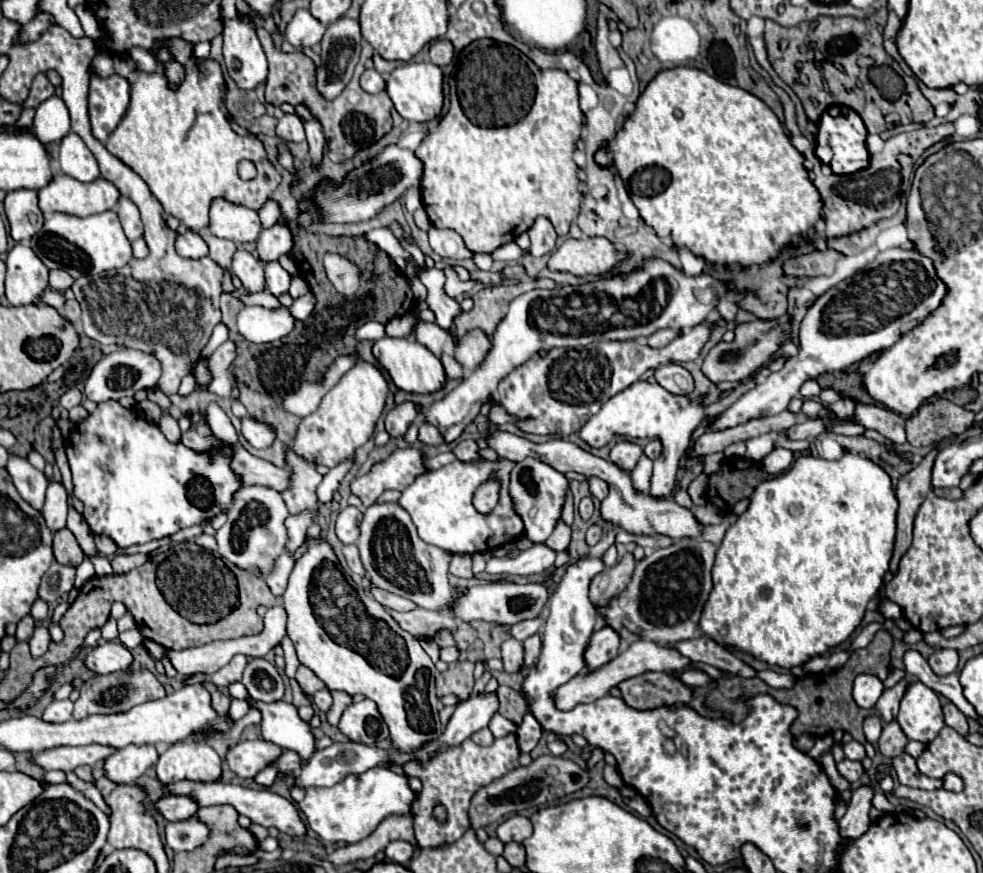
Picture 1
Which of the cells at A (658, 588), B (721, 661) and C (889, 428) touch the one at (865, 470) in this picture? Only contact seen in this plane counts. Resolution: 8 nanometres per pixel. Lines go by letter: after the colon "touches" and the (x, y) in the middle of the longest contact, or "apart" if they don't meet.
A: touches (710, 591)
B: touches (711, 639)
C: apart

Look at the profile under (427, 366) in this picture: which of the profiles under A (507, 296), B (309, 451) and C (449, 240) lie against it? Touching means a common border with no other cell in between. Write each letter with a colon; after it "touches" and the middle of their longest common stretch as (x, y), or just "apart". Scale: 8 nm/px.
A: apart
B: touches (383, 371)
C: apart

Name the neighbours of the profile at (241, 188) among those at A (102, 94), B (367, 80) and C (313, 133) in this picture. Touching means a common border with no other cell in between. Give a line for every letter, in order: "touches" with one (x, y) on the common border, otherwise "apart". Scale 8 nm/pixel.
A: touches (128, 105)
B: apart
C: apart

